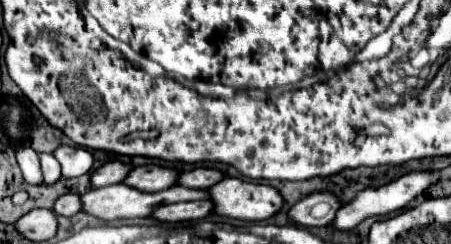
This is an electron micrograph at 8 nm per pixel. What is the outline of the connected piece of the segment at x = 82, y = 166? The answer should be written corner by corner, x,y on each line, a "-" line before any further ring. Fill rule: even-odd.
62,145
52,155
58,159
58,163
62,167
62,177
66,177
66,179
86,175
94,163
94,157
86,149
80,149
80,147

